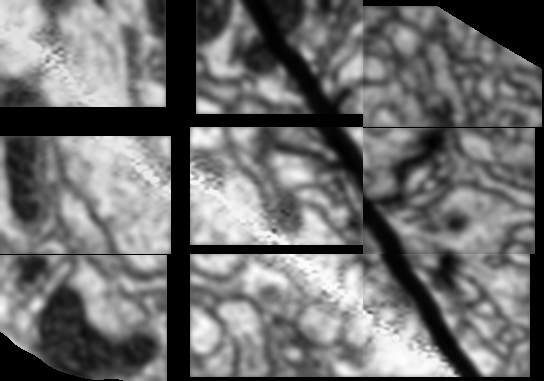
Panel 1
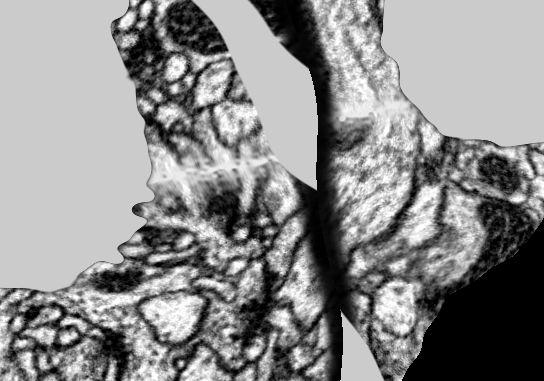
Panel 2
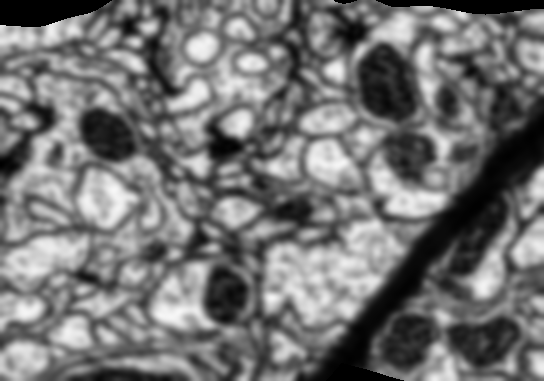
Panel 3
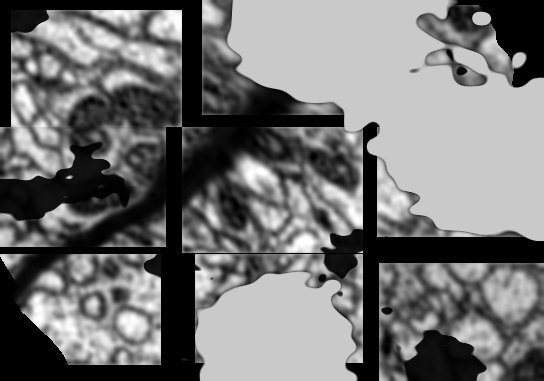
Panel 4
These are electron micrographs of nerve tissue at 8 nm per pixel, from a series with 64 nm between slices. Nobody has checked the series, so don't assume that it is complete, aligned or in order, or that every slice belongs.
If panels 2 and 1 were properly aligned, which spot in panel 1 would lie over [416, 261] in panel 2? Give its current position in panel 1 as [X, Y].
[136, 308]

